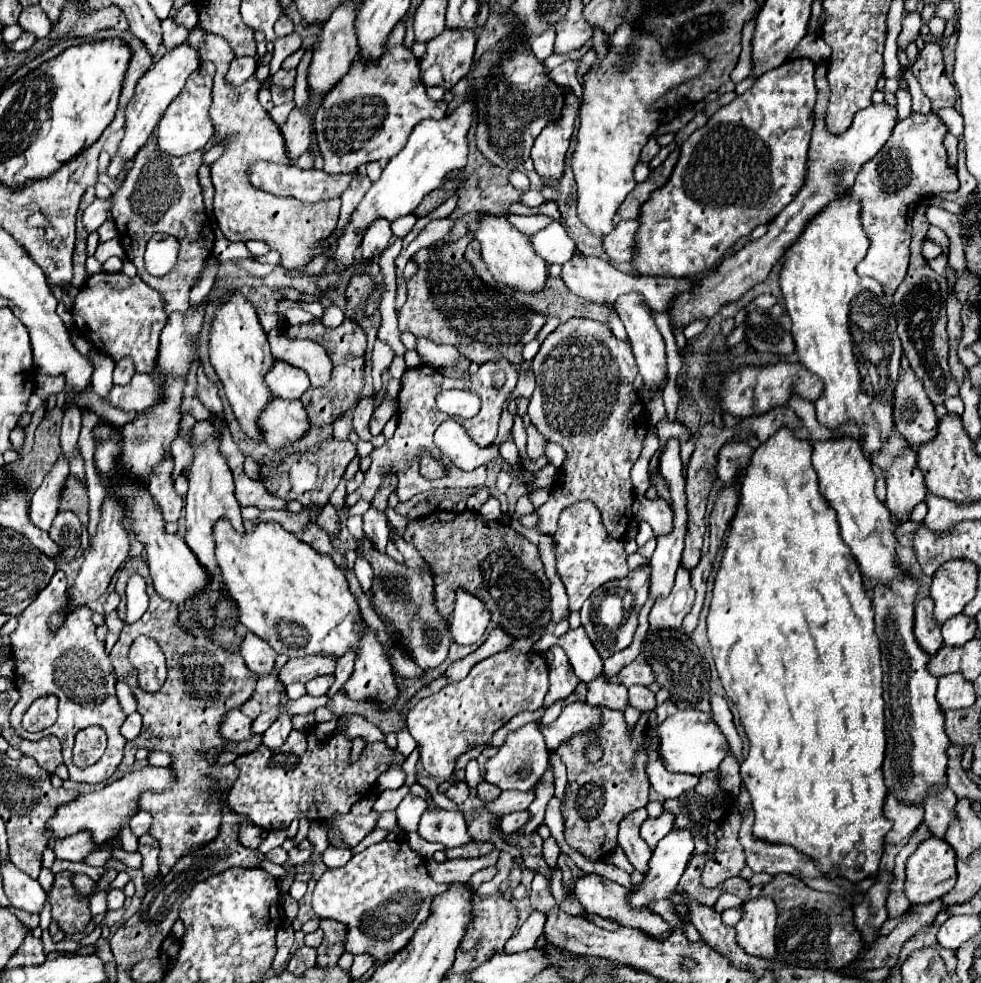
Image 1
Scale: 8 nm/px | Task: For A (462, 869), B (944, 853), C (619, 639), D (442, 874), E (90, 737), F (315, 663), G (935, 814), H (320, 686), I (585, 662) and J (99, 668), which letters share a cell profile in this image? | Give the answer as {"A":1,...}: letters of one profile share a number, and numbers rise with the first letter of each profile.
{"A":1,"B":2,"C":3,"D":1,"E":4,"F":5,"G":6,"H":7,"I":8,"J":9}

